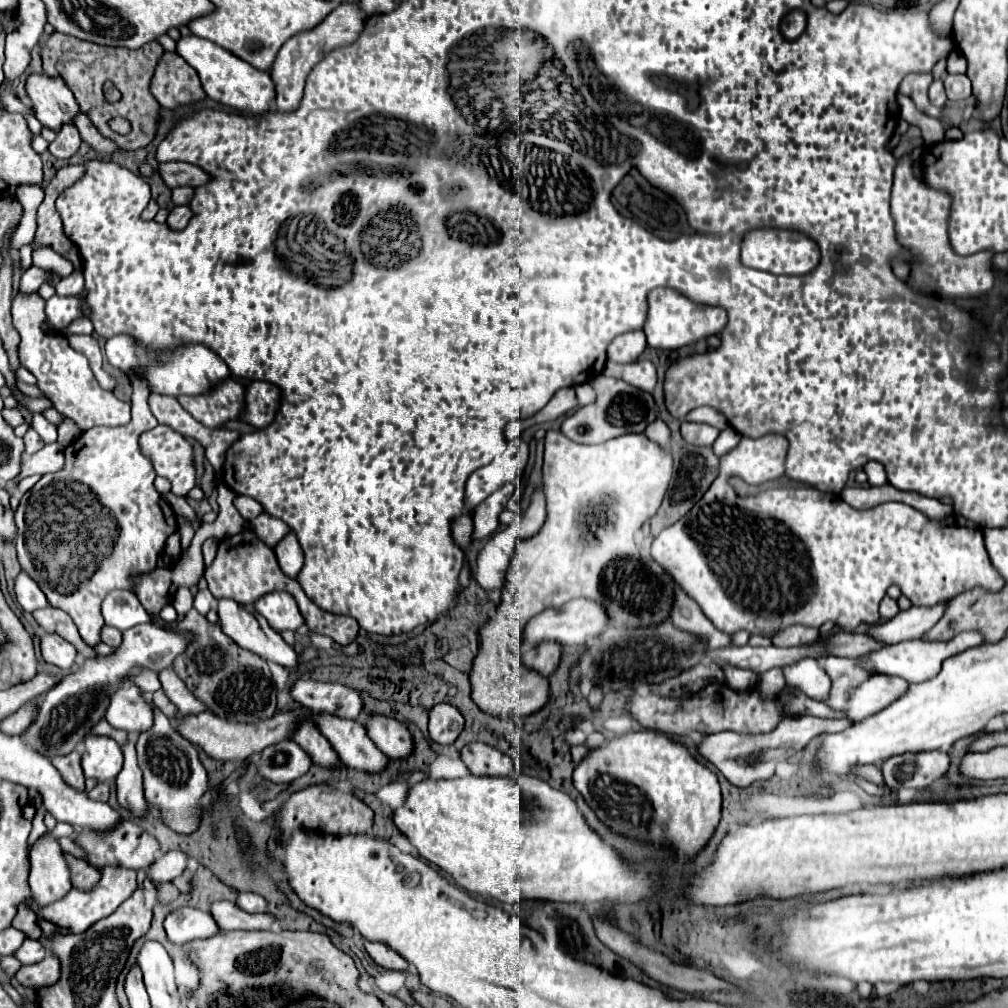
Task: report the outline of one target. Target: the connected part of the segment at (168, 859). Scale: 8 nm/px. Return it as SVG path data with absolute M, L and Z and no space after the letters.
M166 852L148 868L146 878L164 884L164 882L170 882L176 876L180 876L184 868L186 868L186 854L182 854L182 852Z

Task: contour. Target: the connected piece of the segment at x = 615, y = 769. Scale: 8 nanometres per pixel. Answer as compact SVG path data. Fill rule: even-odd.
M658 730L612 736L604 746L588 750L574 768L574 788L608 826L648 842L674 846L690 858L704 848L720 822L720 784L690 750Z

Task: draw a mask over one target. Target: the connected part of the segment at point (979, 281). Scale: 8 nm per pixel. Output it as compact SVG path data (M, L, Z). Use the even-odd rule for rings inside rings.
M912 156L896 160L894 186L892 186L892 216L898 230L898 242L916 254L918 262L912 266L912 274L906 280L910 286L926 292L936 292L940 298L976 298L992 290L992 256L994 252L978 252L972 256L958 256L952 252L946 232L946 218L950 210L950 196L926 188L914 176Z

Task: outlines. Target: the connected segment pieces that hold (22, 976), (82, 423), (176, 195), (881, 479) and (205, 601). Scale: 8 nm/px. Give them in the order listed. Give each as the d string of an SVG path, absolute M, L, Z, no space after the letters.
M46 956L42 962L32 964L32 966L22 966L16 972L16 980L22 986L34 988L34 990L54 984L58 976L60 976L60 962L54 956Z
M18 294L12 302L12 324L20 334L18 358L24 368L28 368L36 380L38 388L52 402L52 406L62 414L72 418L82 430L92 426L122 426L130 422L130 404L116 398L114 392L100 388L94 378L88 360L74 352L66 340L58 332L46 334L42 330L46 322L46 300L38 294Z
M184 186L184 188L174 188L172 190L172 200L174 204L188 204L194 198L194 188Z
M868 462L866 466L864 466L864 472L868 474L868 484L870 486L884 486L888 480L886 480L886 470L884 470L884 466L880 464L880 462Z
M200 590L194 598L194 608L200 612L200 614L206 614L210 610L210 604L212 604L214 596L208 592L208 590Z

